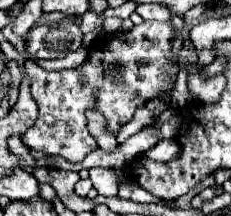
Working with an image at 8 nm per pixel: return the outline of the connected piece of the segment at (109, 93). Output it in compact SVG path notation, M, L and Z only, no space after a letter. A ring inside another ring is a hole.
M144 21L140 25L134 25L132 31L116 31L116 33L104 33L102 41L94 43L88 49L88 57L80 69L63 69L58 71L45 71L31 60L24 63L25 70L30 78L30 93L32 99L38 103L38 119L36 123L22 135L22 143L30 151L46 153L46 155L58 155L64 157L70 163L80 163L90 151L98 149L96 139L86 129L86 109L94 107L92 91L98 89L98 111L112 123L112 131L118 133L118 129L128 123L136 111L138 105L152 99L152 95L160 95L160 91L168 91L172 87L172 67L168 67L168 47L172 47L172 23L160 23L160 21ZM146 59L148 65L138 67L136 61Z

